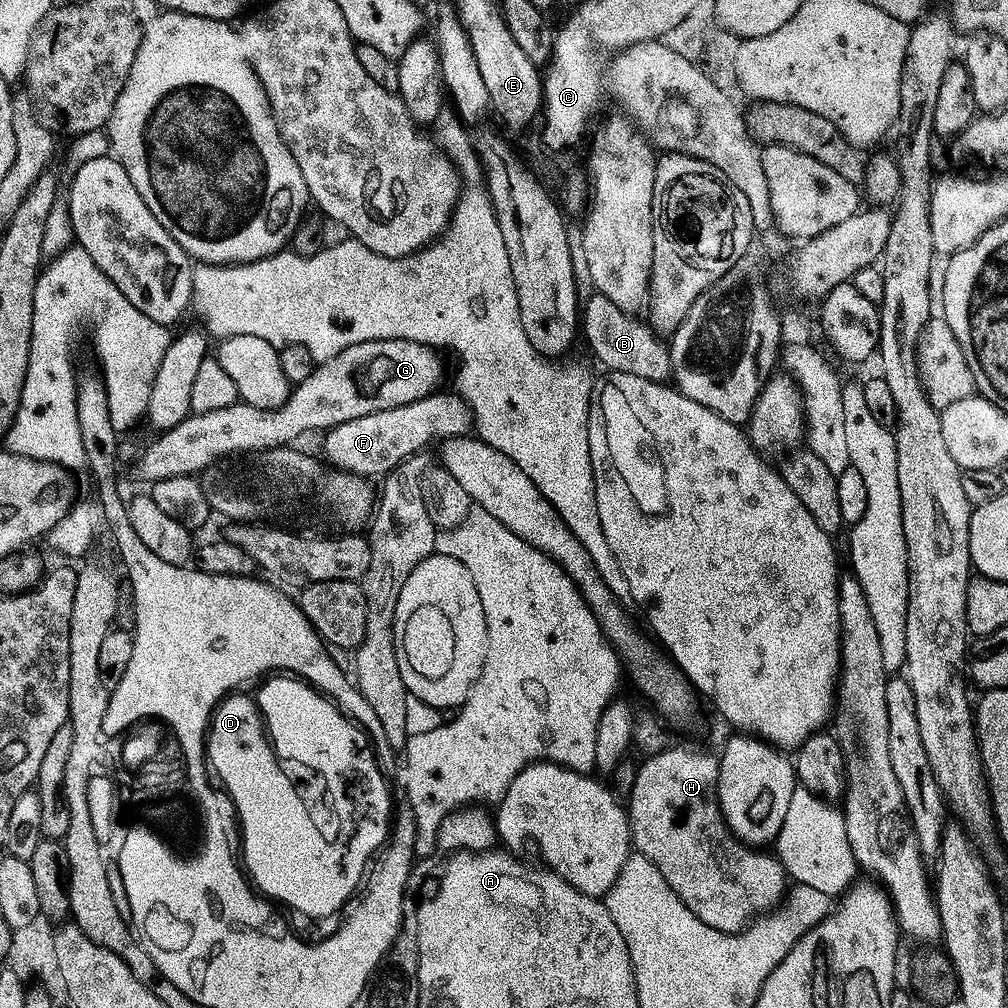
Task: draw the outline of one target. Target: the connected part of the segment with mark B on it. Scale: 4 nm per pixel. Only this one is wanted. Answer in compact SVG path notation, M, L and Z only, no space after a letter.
M592 294L588 301L582 304L582 340L588 343L588 348L605 364L608 372L625 372L638 374L638 378L646 378L664 382L671 377L672 365L668 362L668 344L643 319L618 310L610 298Z

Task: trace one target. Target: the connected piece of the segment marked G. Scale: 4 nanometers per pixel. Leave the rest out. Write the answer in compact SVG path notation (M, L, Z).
M367 340L366 342L358 342L354 346L346 346L346 350L338 350L338 354L334 354L334 358L329 360L319 361L313 367L312 372L302 382L297 383L295 387L289 391L288 401L281 404L278 408L259 408L258 406L250 406L243 402L237 402L230 406L222 406L222 410L206 410L205 412L192 412L184 421L179 422L173 429L166 429L161 431L156 437L157 440L152 440L147 445L143 445L142 451L134 465L134 471L141 476L145 482L153 480L161 480L162 478L174 478L175 476L196 476L203 473L204 469L216 463L218 460L225 458L235 457L237 454L246 452L261 452L267 448L278 448L281 446L291 445L296 442L303 432L316 432L327 430L334 425L341 424L342 422L350 422L350 418L362 418L362 414L374 414L374 410L388 410L394 406L406 406L406 402L418 402L420 398L431 396L433 392L441 387L440 384L440 360L438 357L437 349L428 348L424 344L418 342L410 342L409 340Z

